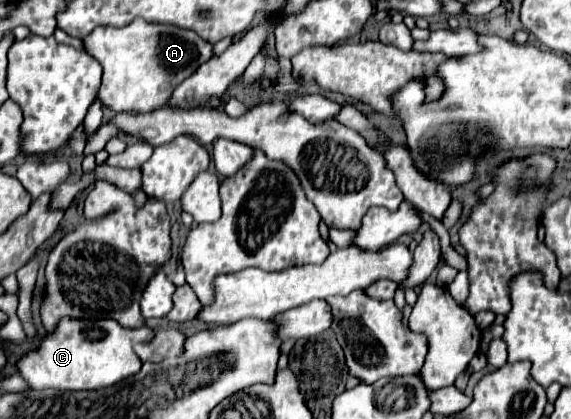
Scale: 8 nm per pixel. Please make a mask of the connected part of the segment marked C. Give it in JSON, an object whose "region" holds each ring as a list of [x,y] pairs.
{"region":[[[60,318],[54,332],[48,332],[34,350],[16,362],[16,366],[26,384],[34,390],[96,390],[136,374],[142,362],[134,346],[150,342],[152,338],[154,332],[150,328],[124,328],[112,318]]]}

